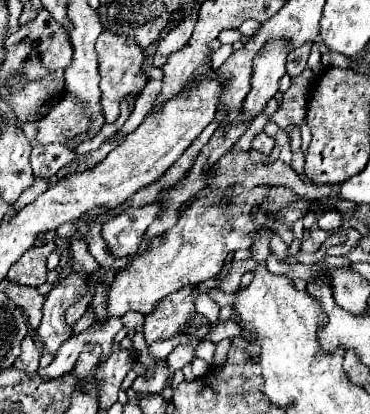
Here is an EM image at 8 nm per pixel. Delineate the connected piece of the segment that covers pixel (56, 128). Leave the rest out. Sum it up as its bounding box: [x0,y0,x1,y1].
[35,93,89,145]

